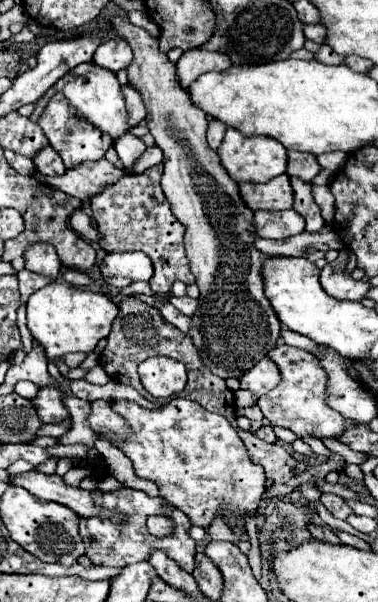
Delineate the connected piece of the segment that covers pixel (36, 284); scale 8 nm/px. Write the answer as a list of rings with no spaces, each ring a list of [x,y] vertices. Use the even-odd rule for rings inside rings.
[[[20,270],[16,276],[18,276],[18,280],[20,280],[20,294],[22,294],[22,300],[28,300],[28,296],[30,296],[32,292],[36,292],[38,288],[50,284],[48,278],[38,276],[38,274],[34,274],[34,272],[24,272],[24,270]]]

